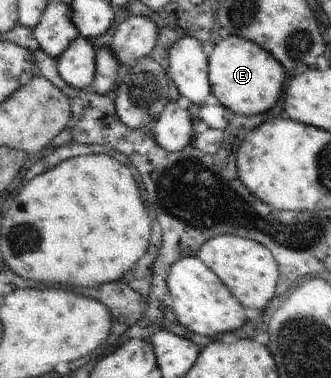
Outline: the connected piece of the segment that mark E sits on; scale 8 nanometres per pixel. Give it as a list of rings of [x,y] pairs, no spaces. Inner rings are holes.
[[[230,34],[216,43],[208,57],[208,73],[211,93],[235,116],[252,117],[267,113],[276,105],[289,82],[282,65],[264,47]]]

